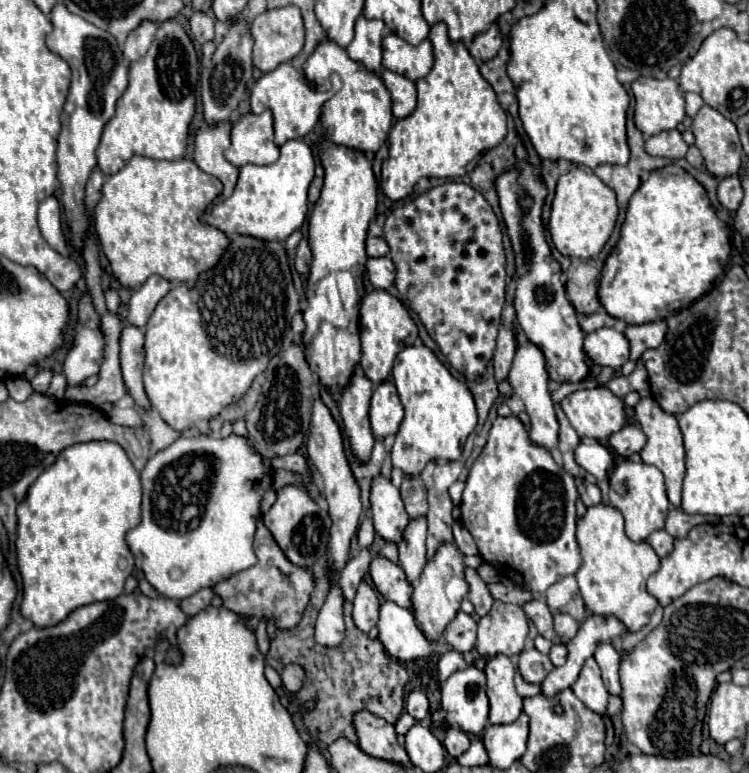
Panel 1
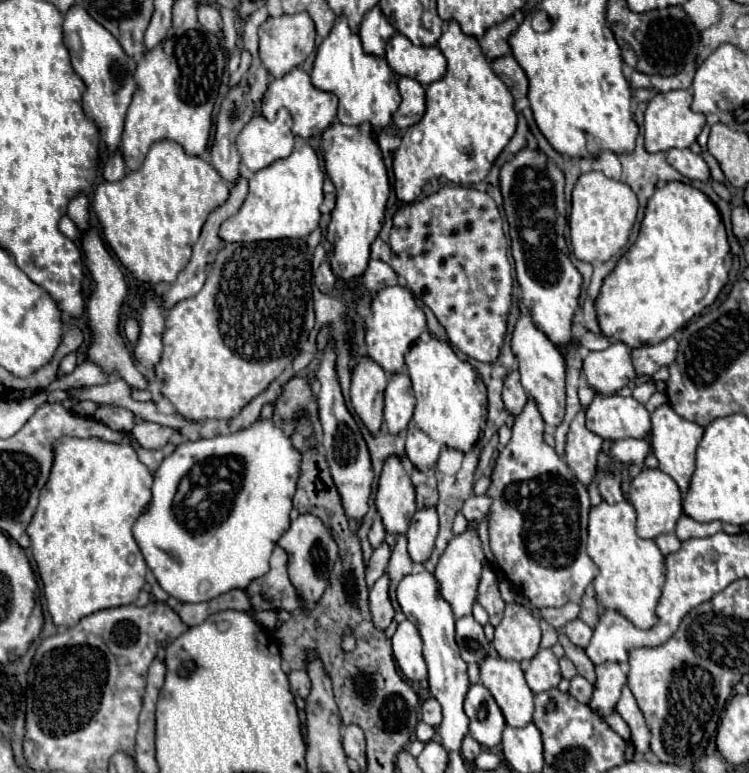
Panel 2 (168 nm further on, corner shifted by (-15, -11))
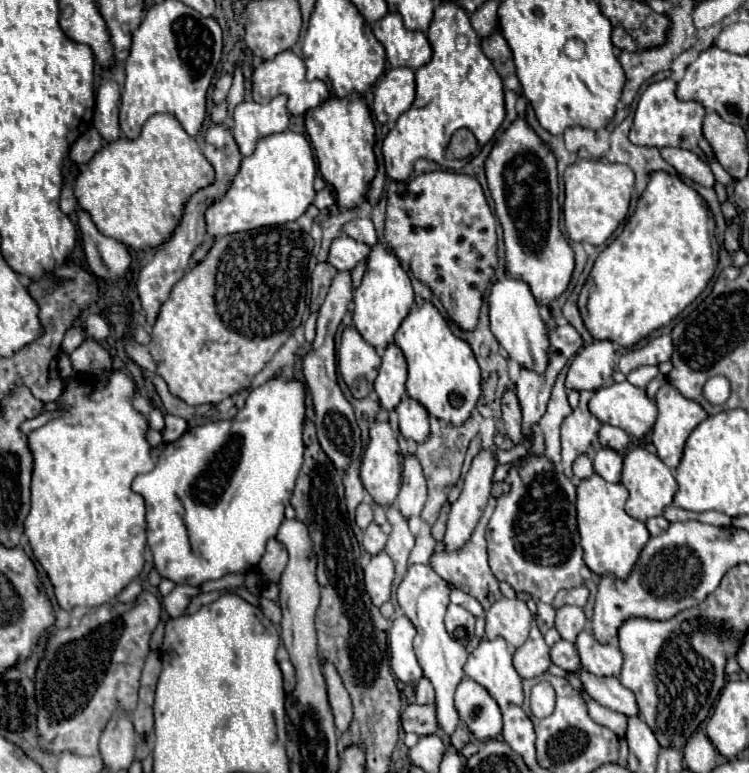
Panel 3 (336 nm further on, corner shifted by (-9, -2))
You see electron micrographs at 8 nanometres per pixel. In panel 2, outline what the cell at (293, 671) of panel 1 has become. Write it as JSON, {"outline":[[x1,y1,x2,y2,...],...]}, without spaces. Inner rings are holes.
{"outline":[[291,671,289,673,289,685,291,685,291,693,299,695,303,699,311,693,311,679,309,679,307,671]]}

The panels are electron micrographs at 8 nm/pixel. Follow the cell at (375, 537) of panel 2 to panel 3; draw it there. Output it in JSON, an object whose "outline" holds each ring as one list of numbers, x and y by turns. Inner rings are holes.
{"outline":[[361,502,361,504,357,506,357,510,355,510,355,522,357,522,357,526,359,526,361,530,365,530,365,528,371,524,371,520,373,520,373,510,371,510,371,506,369,506,367,502]]}

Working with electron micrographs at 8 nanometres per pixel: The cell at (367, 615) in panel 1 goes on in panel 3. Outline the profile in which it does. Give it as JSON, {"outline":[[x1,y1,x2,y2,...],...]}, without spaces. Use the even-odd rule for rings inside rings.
{"outline":[[385,552,371,556,369,564,365,566,365,588,375,606,381,606,391,598,391,584,393,584,393,560]]}

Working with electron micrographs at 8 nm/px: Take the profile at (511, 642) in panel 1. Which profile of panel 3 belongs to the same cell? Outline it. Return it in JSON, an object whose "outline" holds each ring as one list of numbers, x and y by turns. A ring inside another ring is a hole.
{"outline":[[497,600,489,610,485,610,485,636,489,640,501,636,513,648,519,648,531,628,531,612,523,600]]}

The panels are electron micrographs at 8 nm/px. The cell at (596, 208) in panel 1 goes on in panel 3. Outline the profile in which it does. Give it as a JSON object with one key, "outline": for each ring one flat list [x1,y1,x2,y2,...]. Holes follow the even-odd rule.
{"outline":[[579,160,563,174,565,201,563,216,565,230,575,242,589,242,593,246,605,244,619,222,625,220,633,192,633,170,625,164,611,164,601,160]]}

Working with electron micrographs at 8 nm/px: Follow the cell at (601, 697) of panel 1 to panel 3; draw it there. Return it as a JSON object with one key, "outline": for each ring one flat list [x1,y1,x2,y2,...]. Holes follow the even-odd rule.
{"outline":[[585,628,577,638,583,670,595,676,619,676,623,666,621,650,615,644,601,644,591,628]]}

